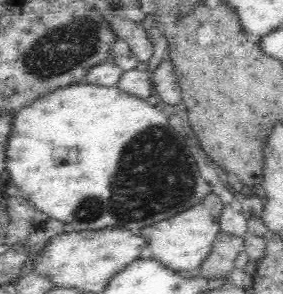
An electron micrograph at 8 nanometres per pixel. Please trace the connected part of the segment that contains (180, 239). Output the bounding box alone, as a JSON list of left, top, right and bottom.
[139,190,224,272]

